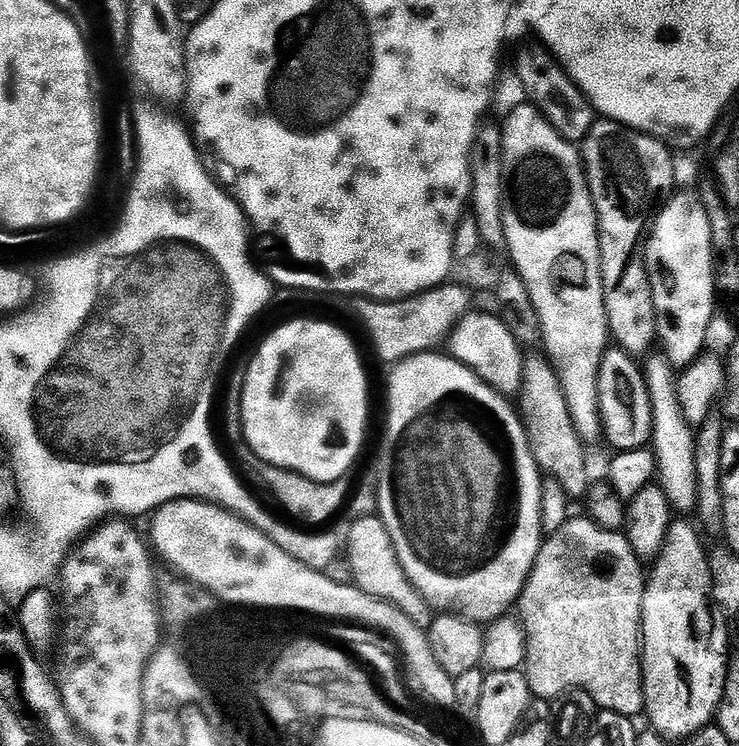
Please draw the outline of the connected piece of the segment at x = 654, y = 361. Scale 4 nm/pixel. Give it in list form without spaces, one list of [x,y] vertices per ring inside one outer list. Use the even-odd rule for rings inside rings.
[[[652,354],[647,357],[648,361],[643,361],[642,371],[644,381],[650,394],[650,406],[652,407],[652,439],[650,441],[651,451],[654,453],[654,468],[658,473],[658,483],[662,491],[666,494],[668,503],[680,514],[692,514],[696,511],[696,499],[698,498],[698,478],[696,477],[696,436],[693,425],[688,423],[688,419],[682,414],[682,406],[678,402],[677,373],[668,376],[669,368],[664,368],[660,364],[660,354]],[[656,368],[664,372],[664,376],[656,376]]]

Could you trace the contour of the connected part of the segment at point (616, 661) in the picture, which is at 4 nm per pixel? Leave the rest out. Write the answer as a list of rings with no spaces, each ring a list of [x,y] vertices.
[[[585,518],[585,520],[568,520],[552,537],[545,539],[540,546],[540,553],[536,555],[536,561],[532,567],[532,572],[528,575],[528,580],[524,584],[524,591],[521,592],[518,601],[518,609],[520,608],[522,614],[520,614],[522,623],[524,626],[524,632],[528,635],[528,659],[526,661],[526,675],[528,677],[528,685],[532,691],[533,697],[551,701],[552,696],[560,696],[563,694],[567,688],[576,688],[572,690],[583,690],[586,693],[587,699],[591,701],[597,709],[603,710],[605,712],[616,712],[619,716],[626,716],[629,718],[636,718],[636,715],[641,715],[644,712],[644,666],[642,663],[642,602],[644,601],[644,585],[646,583],[646,568],[642,563],[640,557],[634,554],[634,550],[630,546],[627,535],[623,531],[608,531],[604,528],[600,528],[591,518]]]

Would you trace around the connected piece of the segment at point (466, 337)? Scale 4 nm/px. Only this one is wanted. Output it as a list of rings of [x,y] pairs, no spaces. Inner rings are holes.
[[[469,311],[468,315],[456,325],[451,337],[451,355],[461,364],[471,368],[481,380],[488,383],[495,392],[505,398],[512,398],[519,393],[524,382],[525,353],[521,344],[515,340],[509,325],[499,316]]]

